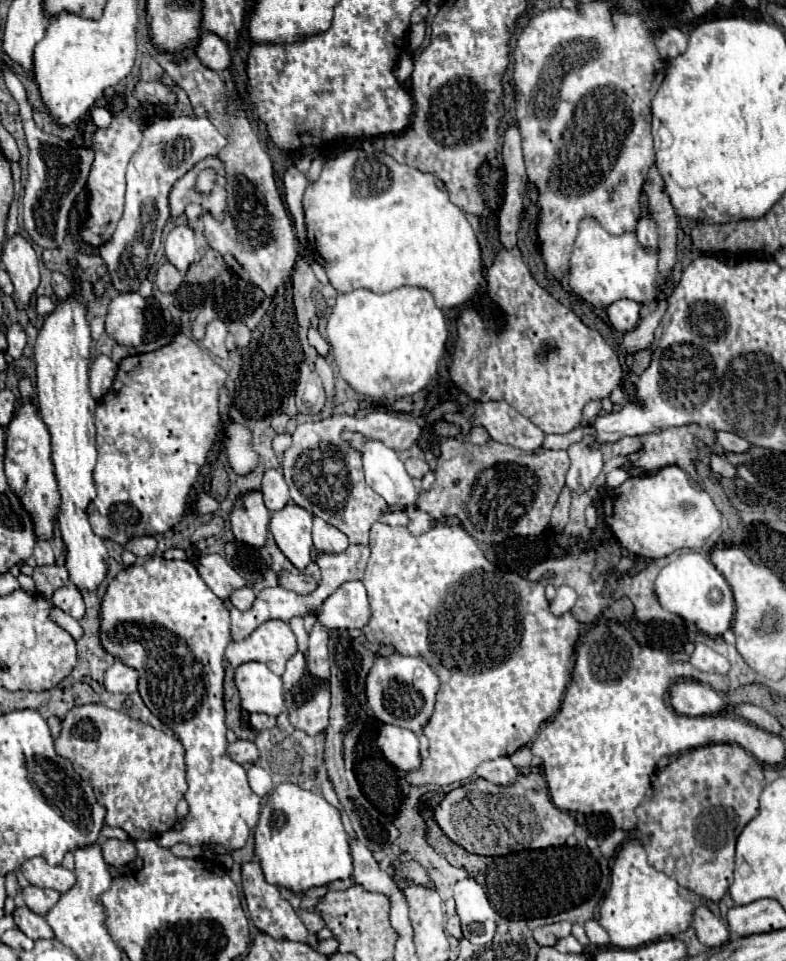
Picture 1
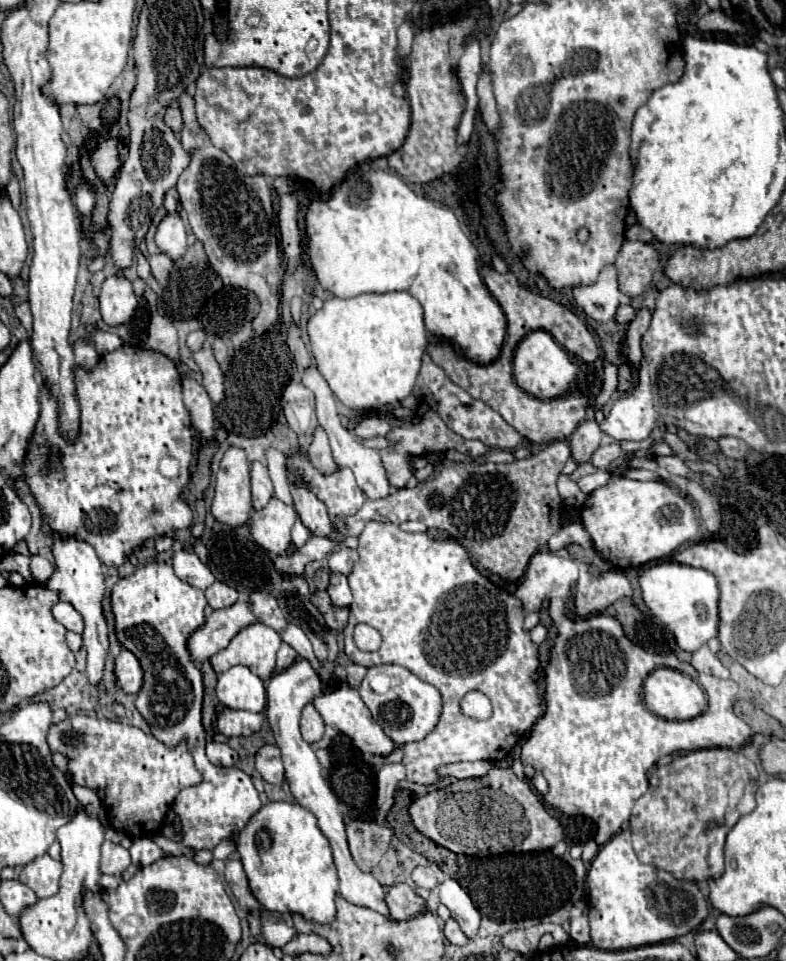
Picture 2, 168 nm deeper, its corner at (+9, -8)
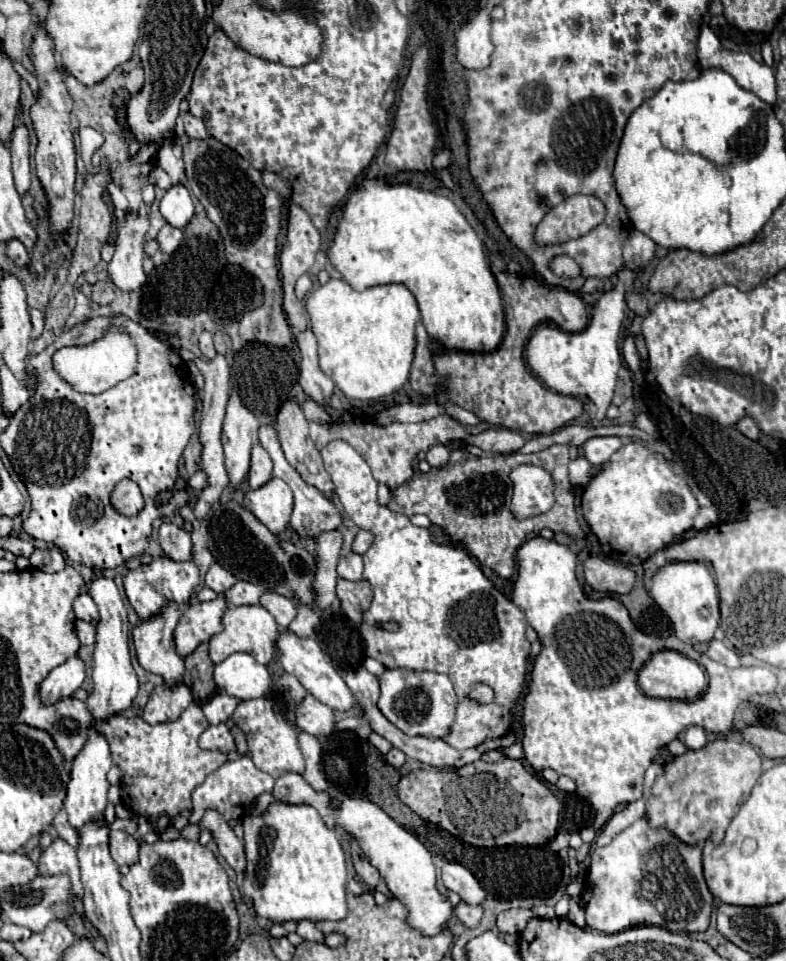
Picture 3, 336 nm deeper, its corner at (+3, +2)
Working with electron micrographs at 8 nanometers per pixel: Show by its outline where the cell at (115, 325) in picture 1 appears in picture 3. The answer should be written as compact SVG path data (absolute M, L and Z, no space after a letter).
M138 213L124 215L124 225L116 239L116 253L108 263L108 277L122 293L132 293L144 287L146 273L142 271L142 243L150 223Z

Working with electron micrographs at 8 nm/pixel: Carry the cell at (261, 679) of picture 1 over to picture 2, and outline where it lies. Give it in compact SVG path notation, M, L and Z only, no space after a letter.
M236 665L218 675L216 697L230 709L246 709L260 713L266 707L266 687L248 667Z

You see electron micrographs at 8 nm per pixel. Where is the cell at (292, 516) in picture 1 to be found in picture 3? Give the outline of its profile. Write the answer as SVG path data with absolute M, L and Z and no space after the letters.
M272 477L260 489L248 491L244 495L244 507L250 509L256 519L266 525L274 535L286 531L292 515L292 505L294 497L290 487L278 477Z

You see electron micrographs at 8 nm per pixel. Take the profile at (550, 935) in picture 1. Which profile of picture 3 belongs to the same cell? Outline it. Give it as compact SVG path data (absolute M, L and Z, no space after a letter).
M510 909L500 913L498 917L498 929L500 933L512 933L512 935L520 935L528 921L534 917L534 913L530 909Z

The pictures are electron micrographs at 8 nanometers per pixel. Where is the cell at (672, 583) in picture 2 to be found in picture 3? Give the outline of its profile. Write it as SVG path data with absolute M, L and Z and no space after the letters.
M676 561L654 571L650 577L650 597L670 617L678 639L688 643L706 643L714 637L720 623L718 587L708 563L700 561Z

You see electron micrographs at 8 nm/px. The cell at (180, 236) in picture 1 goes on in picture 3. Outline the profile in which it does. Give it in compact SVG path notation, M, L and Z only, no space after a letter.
M172 185L160 201L160 213L168 225L184 229L194 217L194 203L184 185Z

